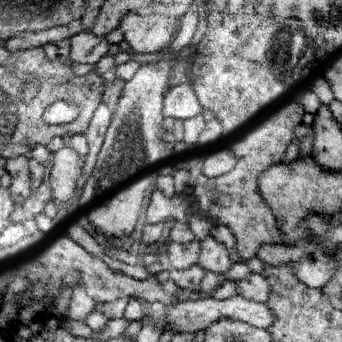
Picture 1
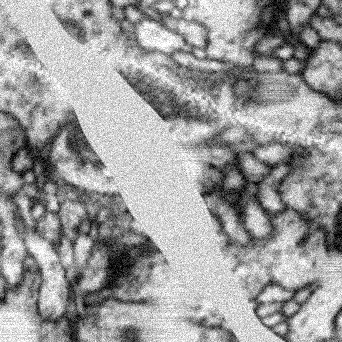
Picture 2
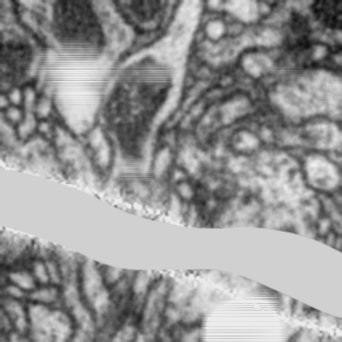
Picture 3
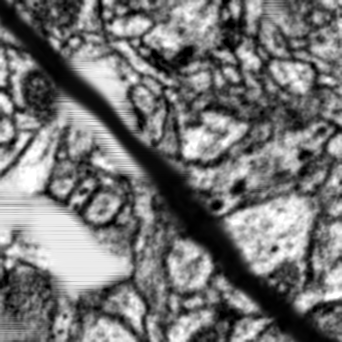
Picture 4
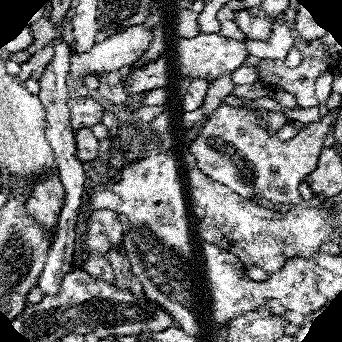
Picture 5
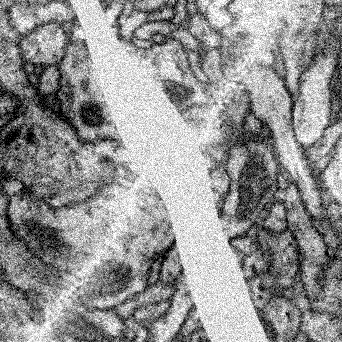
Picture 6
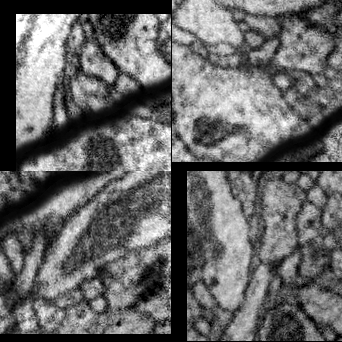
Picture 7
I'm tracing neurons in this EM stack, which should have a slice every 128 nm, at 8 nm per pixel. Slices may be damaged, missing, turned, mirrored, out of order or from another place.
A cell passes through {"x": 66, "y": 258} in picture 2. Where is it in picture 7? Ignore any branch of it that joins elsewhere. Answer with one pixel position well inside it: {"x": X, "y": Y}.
{"x": 94, "y": 61}

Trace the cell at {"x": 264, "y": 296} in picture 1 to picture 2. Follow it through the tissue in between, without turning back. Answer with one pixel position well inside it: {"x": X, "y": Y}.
{"x": 54, "y": 291}

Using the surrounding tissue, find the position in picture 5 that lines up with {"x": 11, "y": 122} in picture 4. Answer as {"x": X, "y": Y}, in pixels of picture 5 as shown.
{"x": 70, "y": 25}

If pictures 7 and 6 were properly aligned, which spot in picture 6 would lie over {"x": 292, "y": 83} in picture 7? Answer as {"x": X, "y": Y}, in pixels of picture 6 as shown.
{"x": 55, "y": 72}

